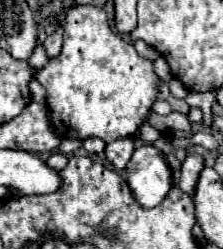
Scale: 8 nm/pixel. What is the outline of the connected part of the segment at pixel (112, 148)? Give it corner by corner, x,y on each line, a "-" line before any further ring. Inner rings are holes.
121,138
121,140
109,142
105,146
105,156
117,170
121,170
127,166
133,150
135,150
135,140
133,138

